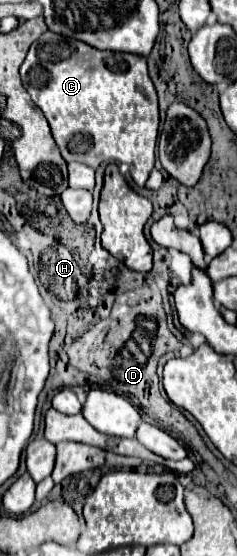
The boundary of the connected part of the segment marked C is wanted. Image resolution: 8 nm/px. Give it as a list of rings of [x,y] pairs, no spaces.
[[[45,31],[29,49],[21,65],[21,79],[33,103],[45,113],[51,127],[51,135],[67,163],[79,161],[93,169],[97,169],[103,161],[129,163],[133,181],[139,187],[145,185],[155,165],[155,145],[159,129],[157,93],[153,81],[149,79],[145,57],[133,53],[99,51],[83,41]]]

